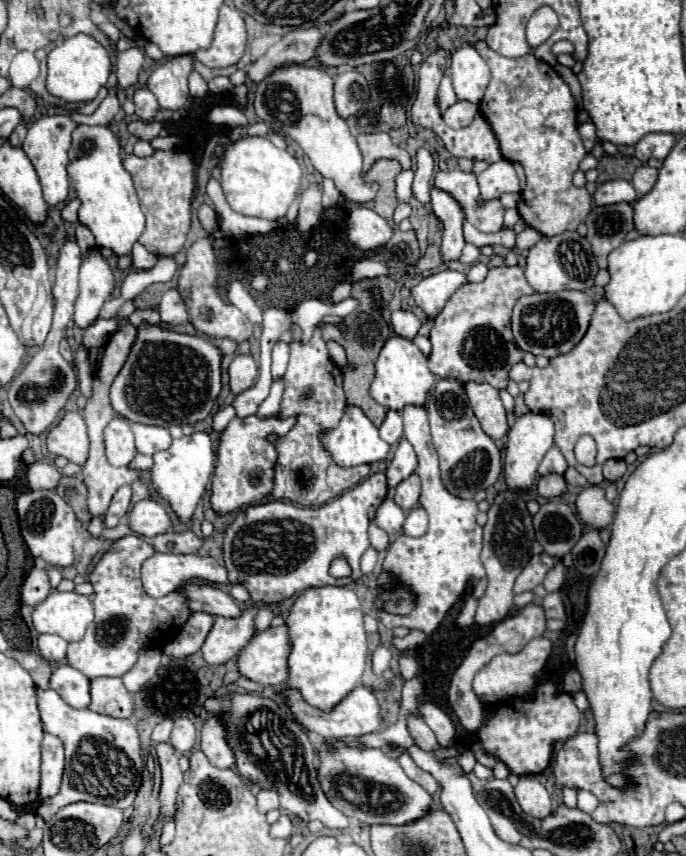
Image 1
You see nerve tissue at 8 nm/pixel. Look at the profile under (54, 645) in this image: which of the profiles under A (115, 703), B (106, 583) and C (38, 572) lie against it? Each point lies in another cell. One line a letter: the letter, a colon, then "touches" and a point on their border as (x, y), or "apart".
A: apart
B: touches (66, 652)
C: apart

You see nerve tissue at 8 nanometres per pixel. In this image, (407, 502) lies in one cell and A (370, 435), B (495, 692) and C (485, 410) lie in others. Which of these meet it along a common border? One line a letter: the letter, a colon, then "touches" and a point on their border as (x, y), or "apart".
A: apart
B: apart
C: apart

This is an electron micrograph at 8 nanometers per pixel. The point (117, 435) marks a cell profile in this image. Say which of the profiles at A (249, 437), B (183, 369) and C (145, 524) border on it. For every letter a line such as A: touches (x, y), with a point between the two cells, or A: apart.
A: apart
B: touches (124, 419)
C: apart

